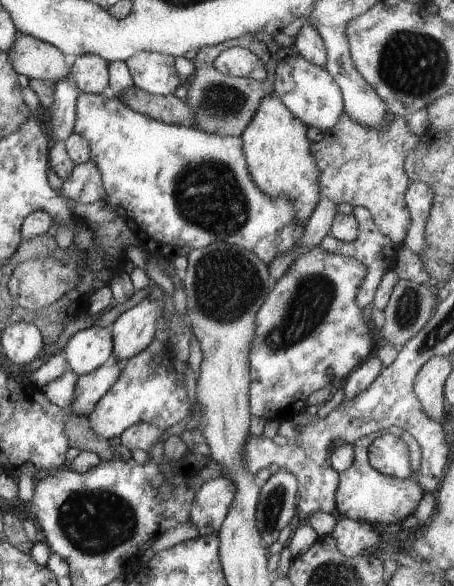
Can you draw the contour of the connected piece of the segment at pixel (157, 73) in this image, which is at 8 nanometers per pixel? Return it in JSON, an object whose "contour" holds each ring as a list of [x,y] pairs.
{"contour":[[[140,51],[131,56],[128,65],[133,84],[155,95],[172,95],[180,86],[175,69],[175,58],[150,51]]]}

